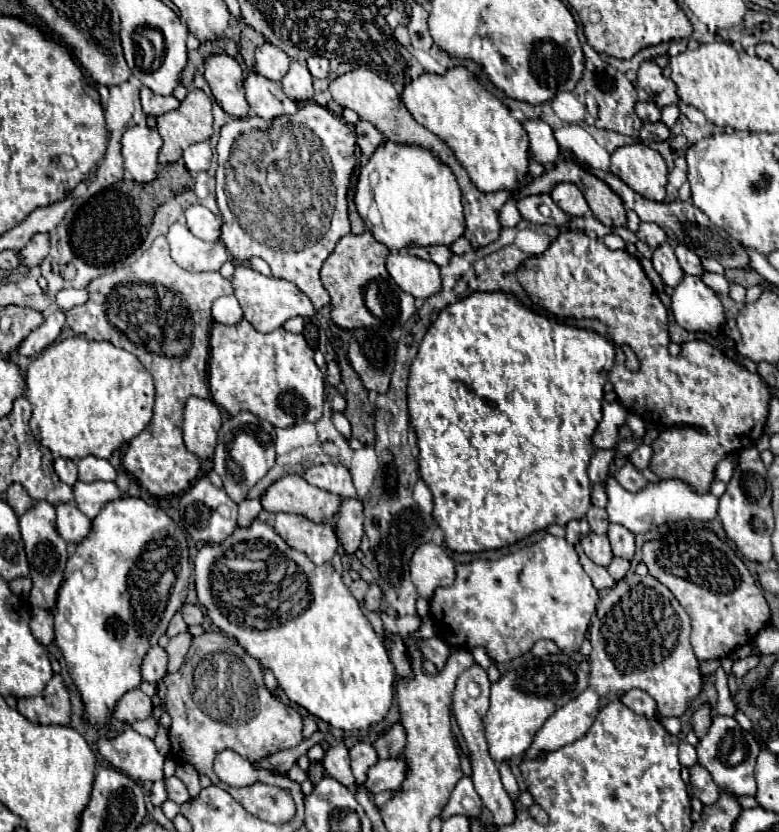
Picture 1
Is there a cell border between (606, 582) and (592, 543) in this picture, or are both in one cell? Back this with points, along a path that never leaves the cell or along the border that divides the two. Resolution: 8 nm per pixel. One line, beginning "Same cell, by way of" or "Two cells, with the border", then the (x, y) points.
Two cells, with the border (577, 548), (580, 548), (587, 555), (587, 558), (590, 558), (595, 564), (606, 567)

